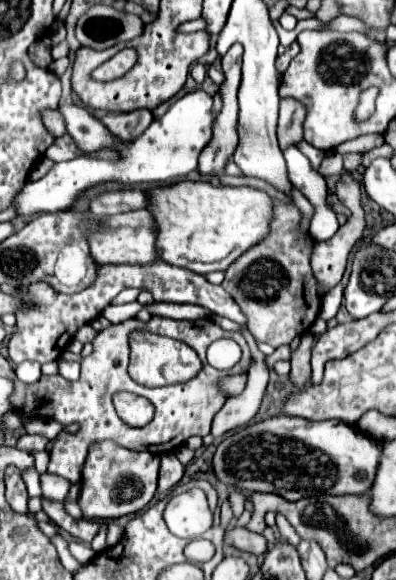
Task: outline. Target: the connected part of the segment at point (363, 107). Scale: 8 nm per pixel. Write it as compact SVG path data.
M362 90L360 94L360 102L356 106L356 112L354 112L354 120L356 122L366 122L366 118L370 118L370 114L374 112L374 98L376 94L372 90Z

